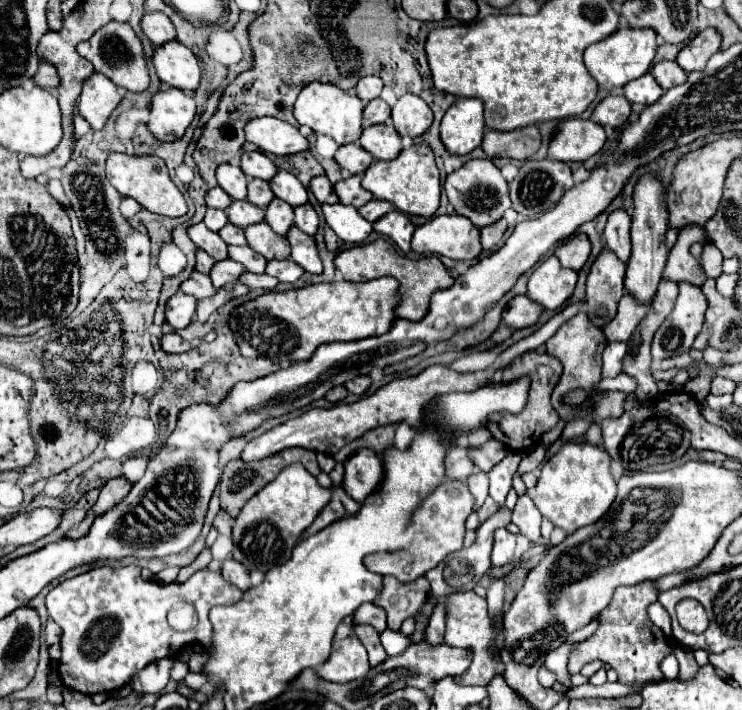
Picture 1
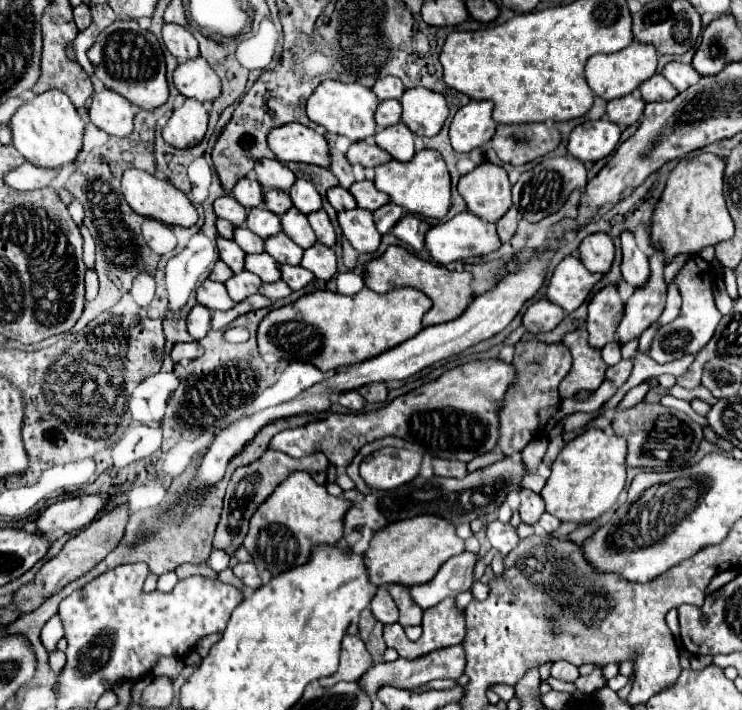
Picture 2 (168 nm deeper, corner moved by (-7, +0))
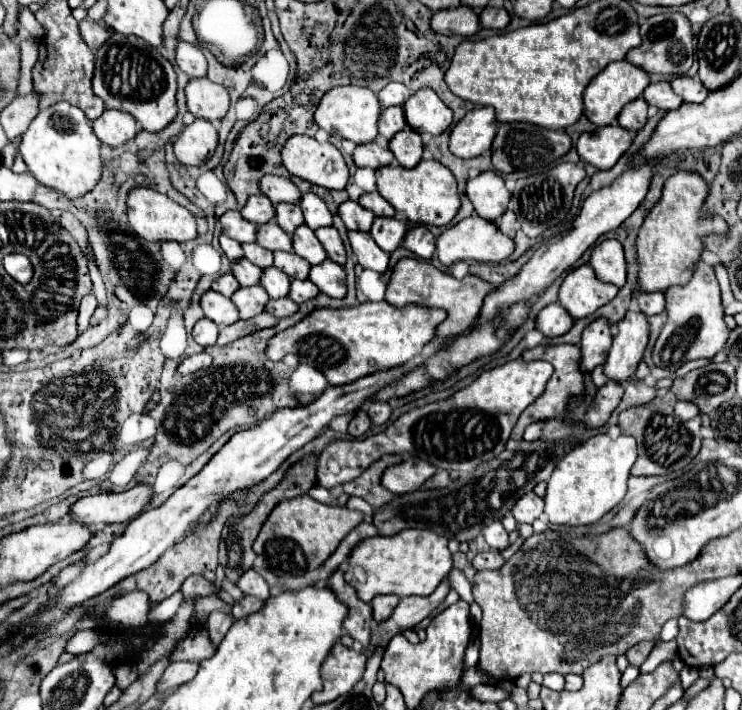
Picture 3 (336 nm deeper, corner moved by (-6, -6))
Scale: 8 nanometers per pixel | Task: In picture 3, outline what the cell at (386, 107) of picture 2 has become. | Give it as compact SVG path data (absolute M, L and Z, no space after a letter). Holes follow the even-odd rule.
M391 106L391 108L385 108L381 112L381 118L379 118L379 134L385 136L387 140L391 140L395 136L395 132L401 132L405 126L407 126L407 122L405 122L403 108Z

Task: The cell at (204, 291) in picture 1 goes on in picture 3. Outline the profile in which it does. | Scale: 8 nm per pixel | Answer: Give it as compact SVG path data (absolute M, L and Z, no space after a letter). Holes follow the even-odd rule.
M213 290L203 294L201 308L203 308L205 316L219 326L229 326L229 324L239 320L239 310L233 306L233 302L229 298L225 298L223 294L217 294Z

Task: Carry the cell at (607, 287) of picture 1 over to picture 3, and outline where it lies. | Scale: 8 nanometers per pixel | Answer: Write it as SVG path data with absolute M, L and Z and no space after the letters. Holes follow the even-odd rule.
M605 318L595 320L583 332L581 340L581 370L591 372L595 366L601 366L611 348L611 326Z

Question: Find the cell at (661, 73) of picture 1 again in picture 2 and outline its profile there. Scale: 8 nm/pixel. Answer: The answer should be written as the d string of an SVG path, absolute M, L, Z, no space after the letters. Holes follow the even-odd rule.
M668 62L662 70L664 78L678 90L686 90L688 86L696 84L700 80L700 74L690 66L690 64L682 64L682 62Z

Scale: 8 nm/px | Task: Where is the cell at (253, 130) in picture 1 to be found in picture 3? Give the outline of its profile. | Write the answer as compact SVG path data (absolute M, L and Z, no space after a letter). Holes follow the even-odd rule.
M291 136L281 156L291 176L299 176L327 190L345 190L347 186L349 168L341 152L329 142L319 144L311 136Z

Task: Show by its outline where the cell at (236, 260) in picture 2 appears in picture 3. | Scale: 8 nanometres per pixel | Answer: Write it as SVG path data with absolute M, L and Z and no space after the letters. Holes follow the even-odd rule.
M245 258L243 260L237 260L231 264L231 272L233 276L239 280L241 286L255 286L261 282L261 268L259 266L253 266L251 262L247 262Z

